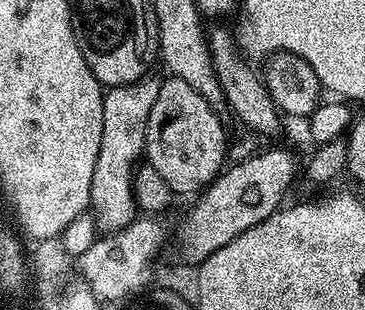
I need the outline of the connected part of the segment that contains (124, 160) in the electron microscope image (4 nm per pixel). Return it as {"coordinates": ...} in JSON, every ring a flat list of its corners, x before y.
{"coordinates":[[156,78,137,80,124,86,106,88,104,102,104,134,100,138,100,154,96,160,96,174,92,176,92,194,89,211,94,214,94,221,103,233,120,232,127,224,136,219,136,203,134,201,134,174,146,151,146,131,148,118,152,114,152,106,156,96,160,94,162,80]]}

